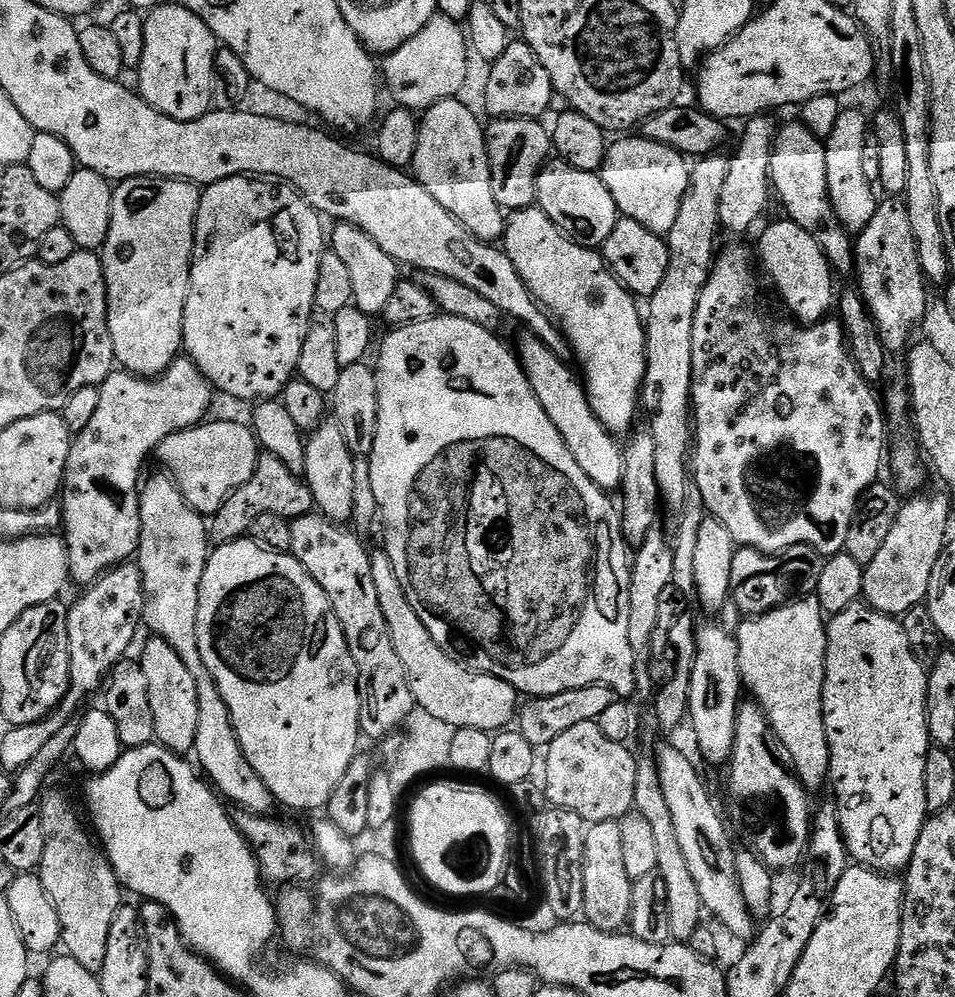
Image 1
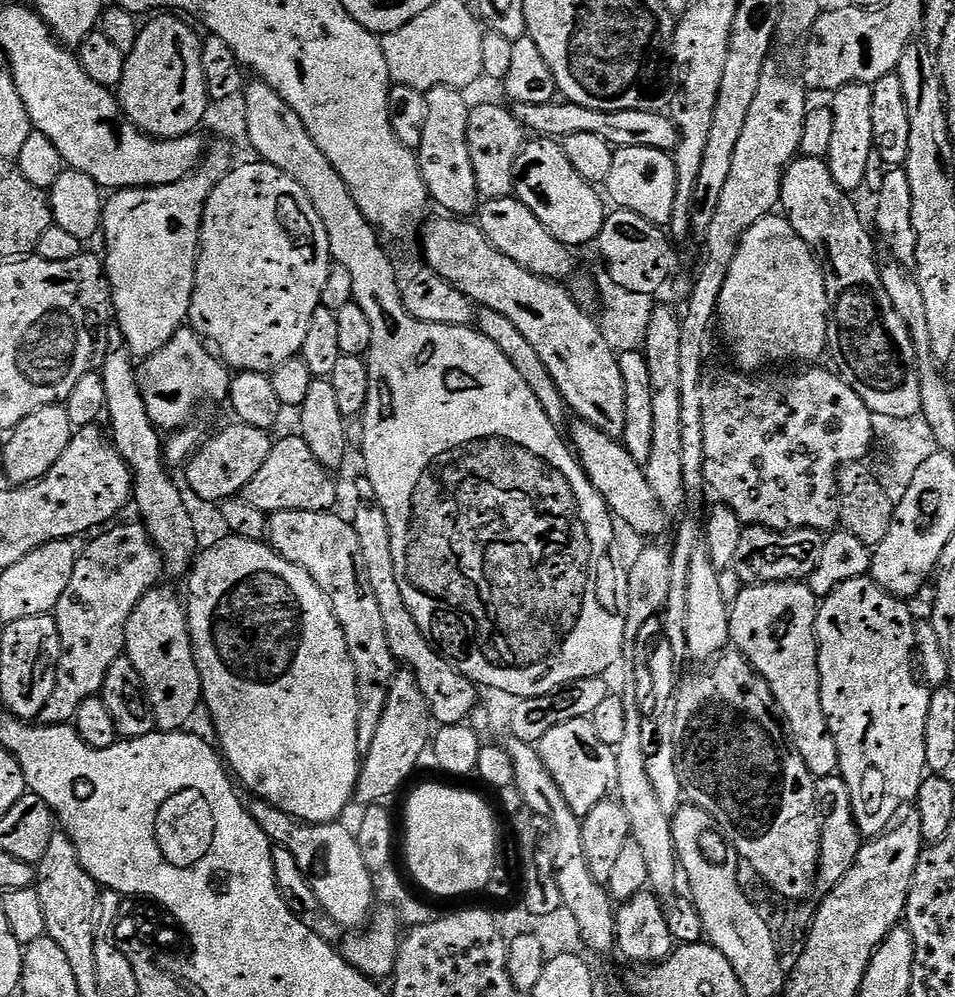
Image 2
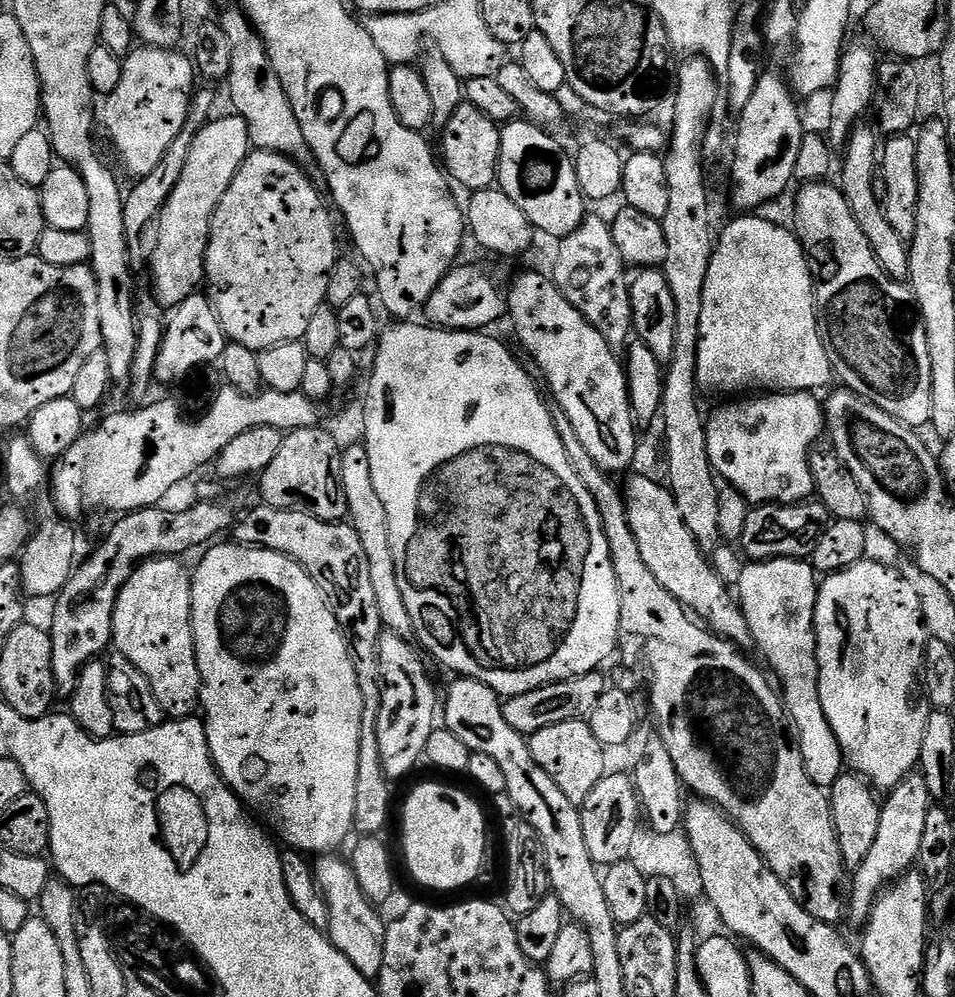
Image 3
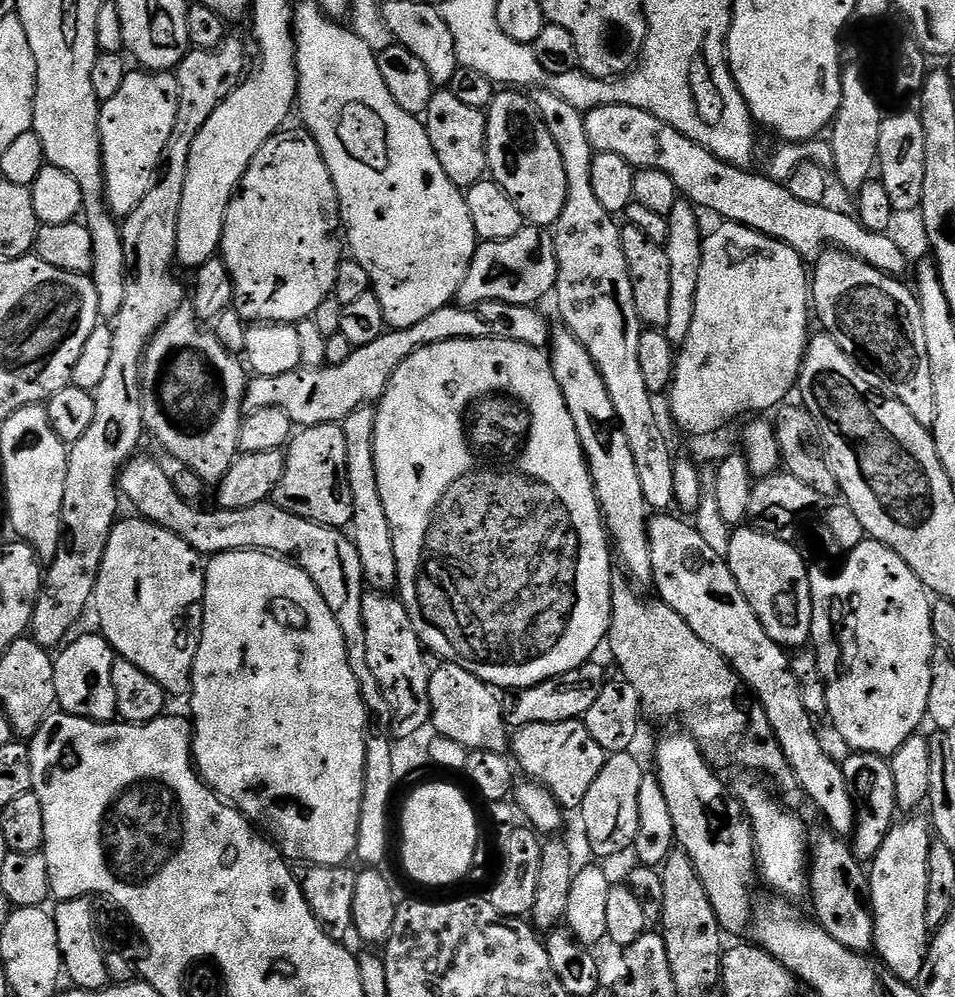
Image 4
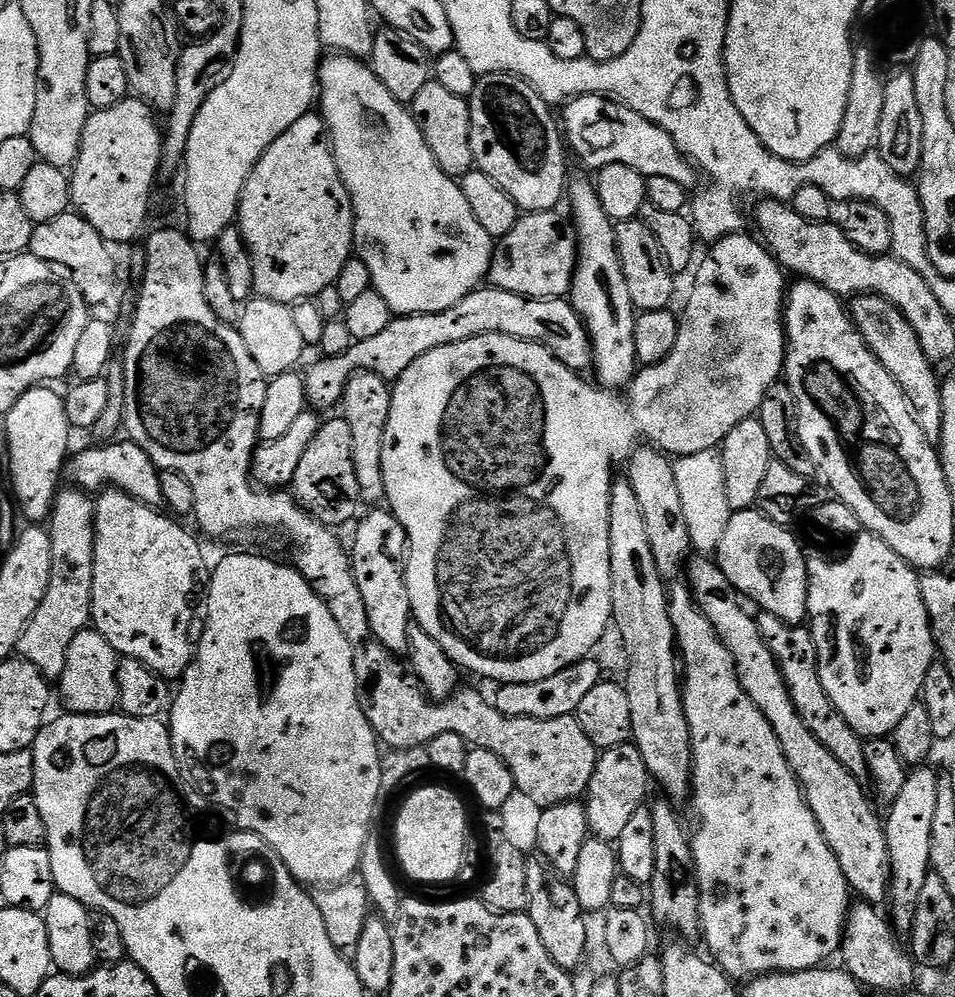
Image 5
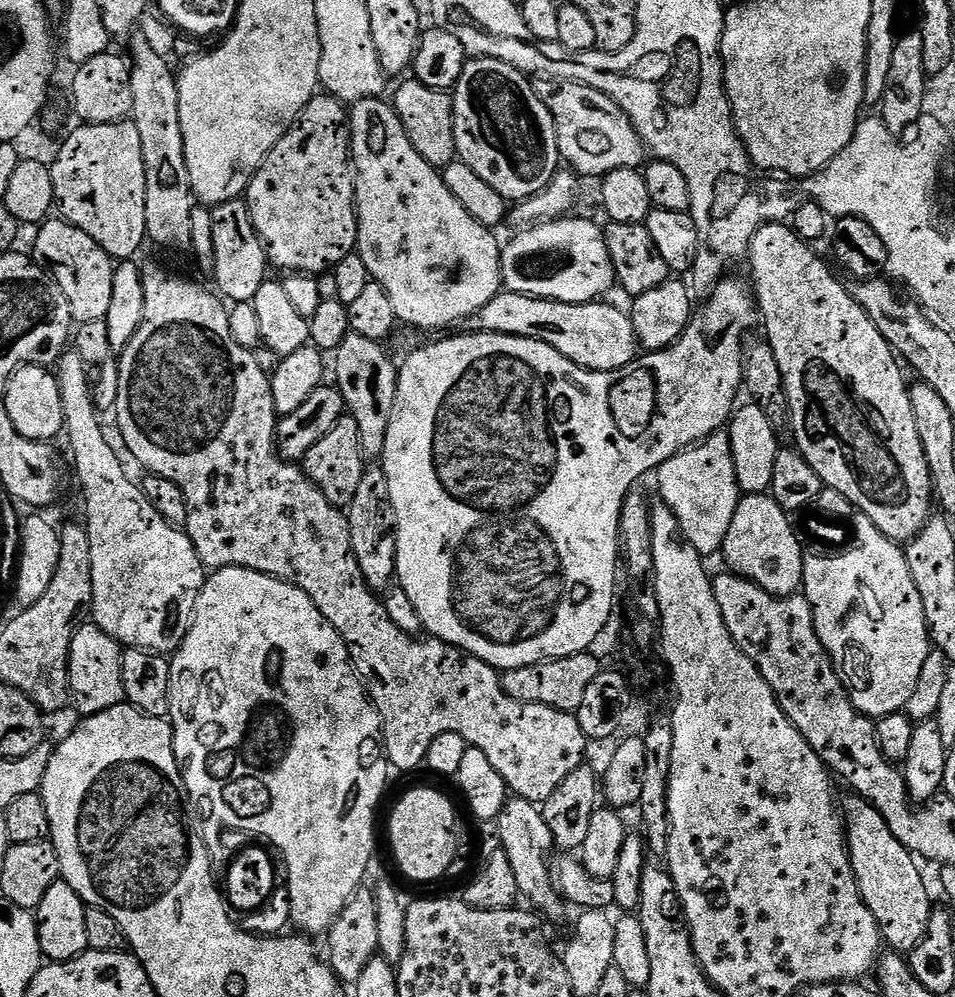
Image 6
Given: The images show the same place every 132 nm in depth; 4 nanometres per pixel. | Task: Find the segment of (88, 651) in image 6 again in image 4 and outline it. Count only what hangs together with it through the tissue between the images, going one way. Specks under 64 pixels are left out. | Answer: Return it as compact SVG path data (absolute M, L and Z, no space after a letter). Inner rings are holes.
M102 634L96 636L80 636L69 639L55 653L54 656L54 690L56 691L56 702L59 711L68 716L77 716L87 720L97 720L99 724L106 724L117 719L116 699L114 698L114 681L110 679L114 671L114 662L118 659L115 652L108 645L108 639Z

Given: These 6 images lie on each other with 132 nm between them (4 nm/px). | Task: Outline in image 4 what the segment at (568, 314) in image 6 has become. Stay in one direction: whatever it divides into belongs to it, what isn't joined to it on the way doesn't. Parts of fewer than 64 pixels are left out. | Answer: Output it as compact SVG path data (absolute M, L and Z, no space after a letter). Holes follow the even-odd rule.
M482 302L473 308L462 308L455 303L446 305L442 310L422 318L415 326L385 330L374 342L361 348L353 348L350 358L337 368L305 368L303 366L290 370L290 374L273 376L253 375L248 381L244 395L245 413L277 408L292 419L293 425L300 428L322 426L323 424L340 424L354 410L375 405L384 397L394 370L418 350L431 344L447 340L505 340L522 342L541 350L550 344L550 327L548 320L540 313L539 307L531 304L511 304L510 302Z

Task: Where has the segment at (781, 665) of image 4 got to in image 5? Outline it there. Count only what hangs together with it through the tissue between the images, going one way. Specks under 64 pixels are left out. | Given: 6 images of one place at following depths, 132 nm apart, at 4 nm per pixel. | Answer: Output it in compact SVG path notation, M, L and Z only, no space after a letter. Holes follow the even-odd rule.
M692 558L687 561L687 586L702 614L706 614L720 635L726 650L730 650L744 692L750 694L770 726L774 726L774 734L778 734L778 742L782 742L782 752L786 754L790 770L796 775L810 810L814 810L814 818L818 818L818 826L830 850L834 850L838 866L842 866L842 874L849 889L855 895L857 892L861 901L883 905L883 900L885 903L890 896L892 871L888 861L884 820L872 805L873 797L868 797L860 785L863 783L852 776L850 770L846 770L846 766L842 766L842 762L838 762L838 758L834 758L834 754L830 754L830 750L826 750L826 746L822 746L822 742L810 734L810 730L806 730L798 710L794 710L794 702L788 693L788 684L780 664L758 630L756 616L744 612L745 601L726 578L726 574L722 574L719 564L708 558L696 559L700 560Z

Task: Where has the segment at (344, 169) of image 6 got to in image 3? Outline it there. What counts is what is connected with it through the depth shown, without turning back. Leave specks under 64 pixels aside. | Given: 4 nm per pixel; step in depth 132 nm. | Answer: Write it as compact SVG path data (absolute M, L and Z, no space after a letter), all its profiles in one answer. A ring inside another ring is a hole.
M249 151L248 157L244 159L244 165L240 167L238 174L234 174L234 182L230 182L226 194L222 194L222 202L218 202L218 210L212 219L208 249L204 255L204 275L206 277L206 288L209 288L207 291L210 293L212 304L216 307L216 313L225 336L231 343L241 344L257 354L286 342L303 341L306 326L310 323L310 318L314 318L314 310L325 307L328 298L330 270L334 270L338 259L336 228L332 225L333 213L330 211L325 197L322 192L322 197L320 197L319 190L312 185L311 178L304 172L307 171L288 156L283 156L277 152Z

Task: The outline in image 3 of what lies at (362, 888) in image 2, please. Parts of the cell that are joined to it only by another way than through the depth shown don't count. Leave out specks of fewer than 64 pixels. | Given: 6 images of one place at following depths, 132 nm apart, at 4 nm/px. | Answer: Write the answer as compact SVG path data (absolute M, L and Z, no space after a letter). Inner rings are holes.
M324 854L315 861L316 885L326 898L330 910L330 926L326 935L332 945L367 980L379 981L382 970L382 950L386 950L386 923L377 905L368 900L362 892L351 863L347 859L339 860L339 855Z

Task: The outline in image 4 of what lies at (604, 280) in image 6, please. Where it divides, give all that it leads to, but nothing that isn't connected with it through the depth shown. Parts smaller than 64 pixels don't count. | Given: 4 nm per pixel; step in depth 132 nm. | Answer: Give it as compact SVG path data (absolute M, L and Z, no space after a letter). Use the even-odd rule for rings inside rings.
M525 226L514 234L514 238L505 240L485 240L477 243L476 253L470 262L470 270L466 270L466 278L462 278L462 286L458 290L455 303L462 308L473 308L482 302L510 302L511 304L539 305L543 296L551 297L556 287L558 274L558 258L554 250L552 232L535 226Z

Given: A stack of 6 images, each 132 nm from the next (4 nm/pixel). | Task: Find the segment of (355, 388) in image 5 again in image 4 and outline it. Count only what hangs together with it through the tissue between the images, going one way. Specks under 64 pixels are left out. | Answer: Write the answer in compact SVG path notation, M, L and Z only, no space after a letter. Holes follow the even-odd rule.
M365 406L354 410L342 422L346 434L346 474L350 482L350 498L354 502L354 514L350 525L350 539L358 550L358 558L362 558L364 583L373 592L391 593L397 587L396 575L398 562L394 558L394 538L390 530L390 522L386 518L386 510L382 507L382 494L378 490L378 470L374 466L374 426L376 425L376 409Z

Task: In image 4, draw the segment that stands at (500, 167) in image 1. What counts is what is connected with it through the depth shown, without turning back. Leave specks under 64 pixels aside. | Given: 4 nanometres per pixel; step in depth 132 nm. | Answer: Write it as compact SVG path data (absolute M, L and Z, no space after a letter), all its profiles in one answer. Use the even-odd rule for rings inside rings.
M447 90L433 91L426 113L430 146L434 146L434 154L438 154L442 170L446 170L446 178L450 178L450 182L462 190L472 188L489 175L487 125L485 109L466 106Z

